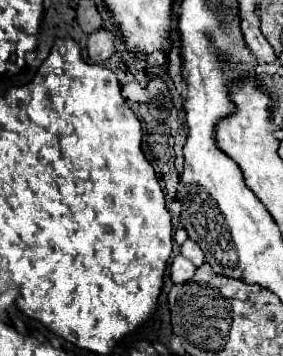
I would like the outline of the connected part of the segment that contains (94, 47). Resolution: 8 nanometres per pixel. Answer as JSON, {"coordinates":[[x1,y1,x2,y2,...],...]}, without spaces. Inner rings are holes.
{"coordinates":[[97,30,89,36,87,40,87,56,93,62,103,62,113,54,113,42,115,42,115,34,107,32,107,30]]}

